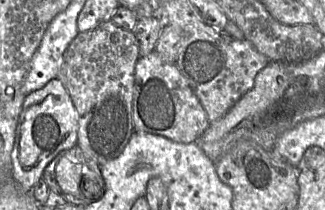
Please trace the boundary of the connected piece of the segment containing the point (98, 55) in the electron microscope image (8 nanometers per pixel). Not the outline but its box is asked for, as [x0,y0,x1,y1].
[57,20,139,165]

